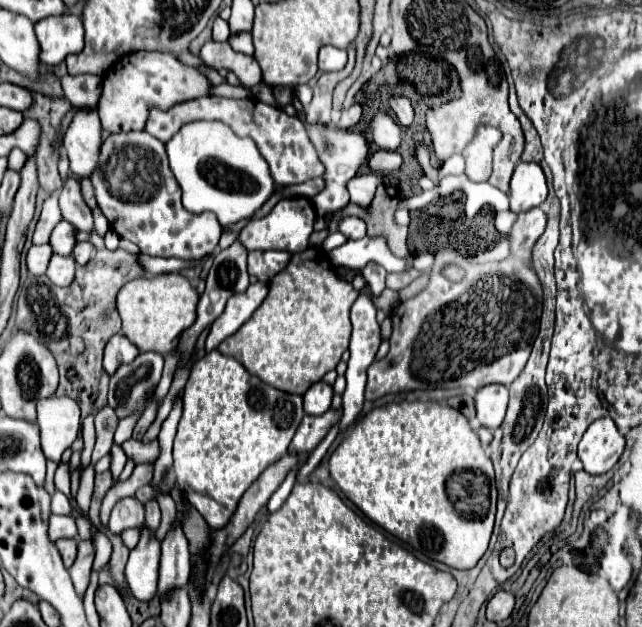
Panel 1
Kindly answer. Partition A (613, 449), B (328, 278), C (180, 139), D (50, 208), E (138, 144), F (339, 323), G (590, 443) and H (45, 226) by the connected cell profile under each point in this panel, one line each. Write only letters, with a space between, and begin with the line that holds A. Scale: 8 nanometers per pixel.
A G
B F
C
D H
E

